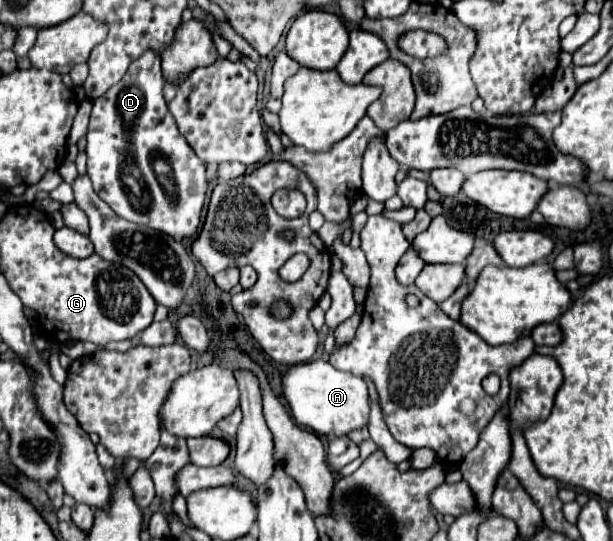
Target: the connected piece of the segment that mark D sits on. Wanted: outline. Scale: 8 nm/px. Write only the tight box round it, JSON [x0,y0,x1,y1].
[87,52,207,240]

